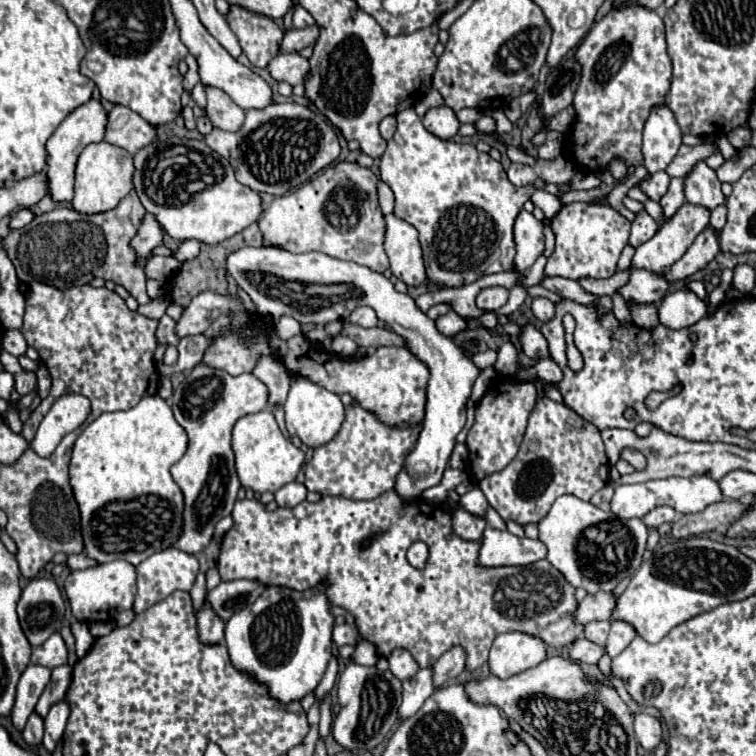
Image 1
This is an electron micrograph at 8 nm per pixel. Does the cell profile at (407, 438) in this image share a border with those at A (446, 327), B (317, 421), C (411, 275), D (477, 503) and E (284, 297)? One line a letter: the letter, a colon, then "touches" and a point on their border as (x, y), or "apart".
A: apart
B: touches (336, 433)
C: apart
D: apart
E: touches (406, 457)

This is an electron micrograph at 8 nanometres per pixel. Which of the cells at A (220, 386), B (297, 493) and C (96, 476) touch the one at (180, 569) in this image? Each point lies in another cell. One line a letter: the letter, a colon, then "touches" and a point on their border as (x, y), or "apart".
A: touches (184, 551)
B: apart
C: touches (152, 554)

